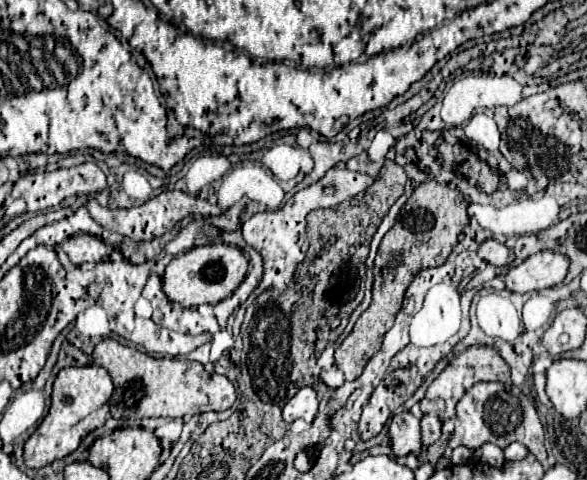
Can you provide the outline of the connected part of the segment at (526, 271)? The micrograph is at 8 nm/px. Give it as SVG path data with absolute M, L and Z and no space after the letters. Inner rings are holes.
M539 251L505 275L505 287L513 293L531 293L563 283L569 259L553 251Z

